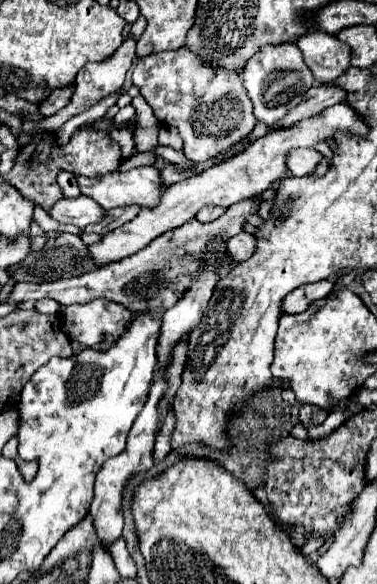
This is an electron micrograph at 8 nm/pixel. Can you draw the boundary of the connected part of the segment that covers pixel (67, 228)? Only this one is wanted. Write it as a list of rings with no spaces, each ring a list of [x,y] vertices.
[[[35,205],[34,220],[38,223],[44,232],[61,231],[61,233],[78,233],[78,227],[71,224],[62,224],[51,218],[40,205]]]

